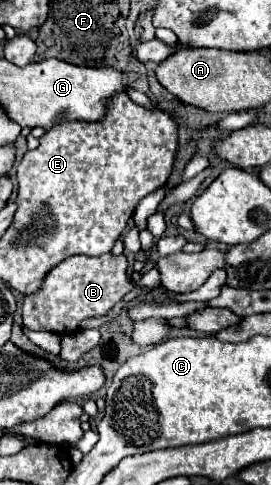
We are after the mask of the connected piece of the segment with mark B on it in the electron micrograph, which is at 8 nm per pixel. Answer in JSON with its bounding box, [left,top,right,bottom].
[22,252,136,334]

